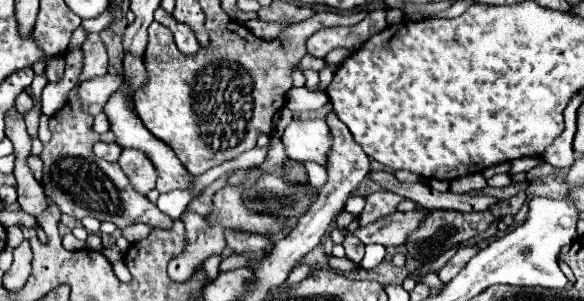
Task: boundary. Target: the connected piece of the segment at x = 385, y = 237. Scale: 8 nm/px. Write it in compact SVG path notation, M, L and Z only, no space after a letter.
M426 209L408 211L408 213L392 213L392 215L376 219L374 223L370 223L366 227L358 227L356 231L344 231L344 235L354 235L366 245L370 245L370 243L378 243L384 247L402 245L406 241L406 237L414 229L418 229L418 225L424 221L426 215L428 215Z

